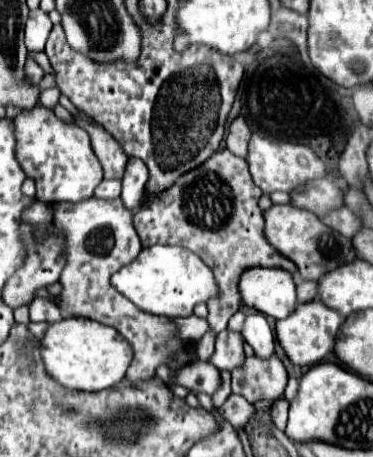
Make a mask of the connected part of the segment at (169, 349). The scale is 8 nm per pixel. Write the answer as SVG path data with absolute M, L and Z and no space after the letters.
M86 198L82 202L58 202L54 204L54 222L66 236L67 261L63 273L70 277L60 277L63 290L59 297L59 307L66 316L82 316L106 326L116 328L134 348L134 360L126 372L130 382L150 380L160 364L170 364L172 360L180 366L190 362L190 342L184 342L178 334L178 326L172 318L146 314L134 308L112 284L110 276L132 262L142 246L140 238L132 226L132 210L128 210L122 198Z

